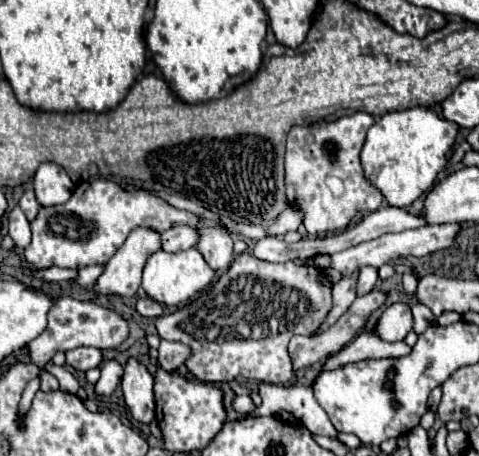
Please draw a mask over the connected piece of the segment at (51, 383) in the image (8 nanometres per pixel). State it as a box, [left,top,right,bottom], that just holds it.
[40,371,58,391]

